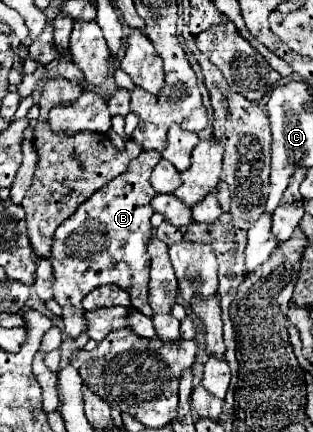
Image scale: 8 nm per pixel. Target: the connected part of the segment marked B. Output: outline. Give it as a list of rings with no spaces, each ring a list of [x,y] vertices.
[[[143,150],[135,160],[129,162],[127,172],[111,180],[107,186],[97,190],[87,198],[73,216],[69,216],[53,236],[53,272],[55,272],[55,302],[63,308],[65,334],[77,338],[87,332],[83,322],[83,304],[81,300],[95,288],[113,284],[131,294],[131,306],[141,314],[151,318],[149,296],[149,268],[151,258],[147,254],[147,242],[153,234],[151,216],[151,198],[155,196],[153,186],[149,184],[151,170],[161,160],[157,150]]]

